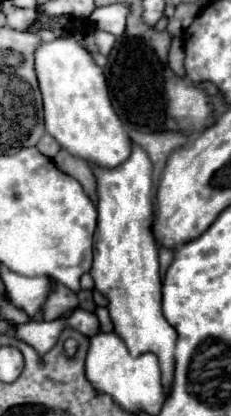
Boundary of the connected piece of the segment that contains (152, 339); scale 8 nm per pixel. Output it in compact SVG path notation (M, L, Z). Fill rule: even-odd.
M133 145L131 157L115 169L101 169L93 167L97 177L97 193L99 193L99 221L95 229L95 259L91 267L91 277L95 281L95 289L109 301L107 309L113 321L113 331L123 339L129 353L133 357L143 353L155 353L161 365L161 379L165 387L165 395L171 393L173 373L175 373L175 343L177 331L167 323L161 311L161 277L159 277L159 253L157 253L157 239L153 235L153 181L151 181L151 163L141 147Z

